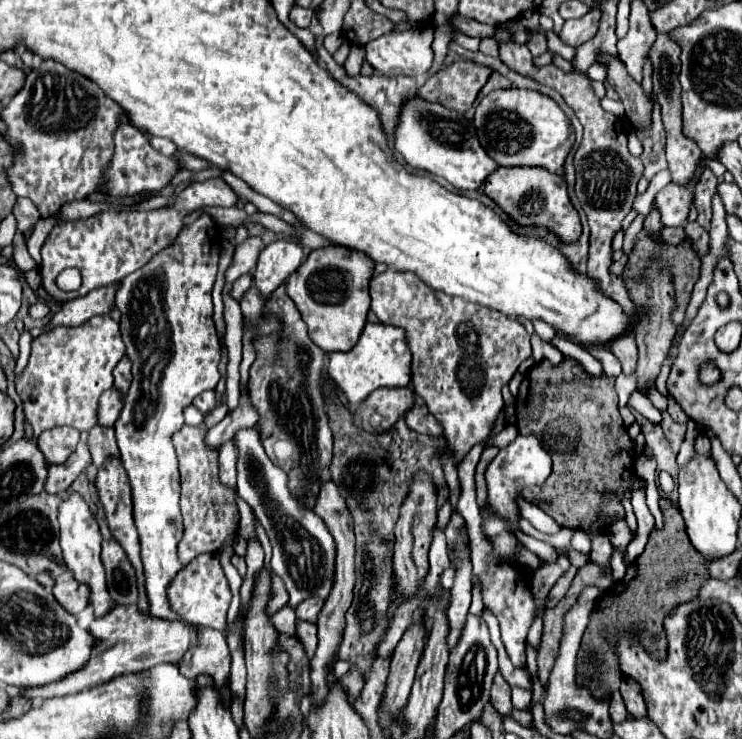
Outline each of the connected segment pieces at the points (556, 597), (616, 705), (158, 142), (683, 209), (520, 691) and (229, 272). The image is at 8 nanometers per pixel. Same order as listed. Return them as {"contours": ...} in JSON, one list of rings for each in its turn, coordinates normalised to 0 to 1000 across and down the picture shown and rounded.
{"contours":[[[[770,765],[765,773],[752,783],[739,805],[739,812],[736,816],[737,823],[747,823],[751,816],[763,805],[770,786],[772,785],[778,773],[779,769]]],[[[830,935],[822,949],[822,970],[827,978],[838,978],[838,976],[844,976],[844,968],[846,968],[846,962],[841,957],[841,949],[838,949],[836,936]]],[[[199,183],[199,188],[202,188],[205,199],[208,199],[208,202],[213,202],[216,207],[221,207],[221,210],[229,210],[229,207],[235,207],[235,204],[237,204],[237,196],[235,196],[232,191],[226,191],[226,188],[205,185],[205,183]]],[[[946,218],[946,226],[941,229],[941,234],[935,237],[935,242],[925,253],[900,248],[884,264],[881,277],[884,277],[887,288],[889,288],[889,299],[892,299],[895,307],[916,307],[916,304],[925,302],[927,283],[934,276],[937,252],[943,242],[946,229],[949,229],[949,218]]],[[[691,930],[689,932],[689,949],[693,959],[701,959],[701,962],[714,962],[716,946],[716,935],[699,930]]],[[[334,321],[326,332],[318,334],[318,342],[315,342],[315,350],[310,356],[310,361],[305,364],[305,383],[315,383],[323,372],[329,369],[337,369],[348,353],[348,345],[350,345],[350,337],[353,337],[353,326],[348,321]]]]}

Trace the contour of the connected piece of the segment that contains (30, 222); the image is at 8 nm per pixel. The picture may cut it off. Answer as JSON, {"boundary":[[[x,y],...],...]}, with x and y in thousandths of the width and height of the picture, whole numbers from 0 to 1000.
{"boundary":[[[24,269],[22,277],[19,277],[19,291],[22,291],[22,299],[24,299],[24,310],[30,315],[35,310],[46,307],[51,302],[51,296],[54,296],[51,280],[40,269]]]}

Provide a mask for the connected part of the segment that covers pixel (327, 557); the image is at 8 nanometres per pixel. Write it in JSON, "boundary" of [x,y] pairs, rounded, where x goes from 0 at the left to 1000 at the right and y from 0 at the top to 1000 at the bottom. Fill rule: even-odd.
{"boundary":[[[321,581],[313,591],[321,608],[321,670],[340,686],[350,710],[356,713],[367,737],[367,770],[383,783],[391,813],[388,821],[399,821],[418,805],[434,811],[442,808],[450,789],[450,729],[442,721],[434,702],[412,683],[396,678],[388,662],[385,640],[369,629],[356,613],[348,581]]]}

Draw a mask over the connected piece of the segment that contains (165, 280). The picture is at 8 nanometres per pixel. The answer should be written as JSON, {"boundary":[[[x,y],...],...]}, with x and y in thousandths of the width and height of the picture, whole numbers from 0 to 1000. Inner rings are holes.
{"boundary":[[[272,291],[261,302],[247,307],[229,334],[210,342],[191,364],[164,380],[156,396],[156,415],[164,424],[162,448],[170,464],[170,480],[178,488],[178,524],[167,537],[164,559],[156,570],[156,594],[164,613],[164,629],[173,640],[181,678],[181,705],[189,721],[191,762],[197,775],[197,802],[202,811],[202,832],[213,838],[245,840],[226,816],[226,792],[248,767],[240,756],[240,732],[245,729],[243,697],[243,640],[240,621],[232,602],[232,589],[248,575],[245,556],[272,529],[288,526],[296,516],[296,464],[286,434],[286,388],[294,369],[296,313],[283,291]]]}

